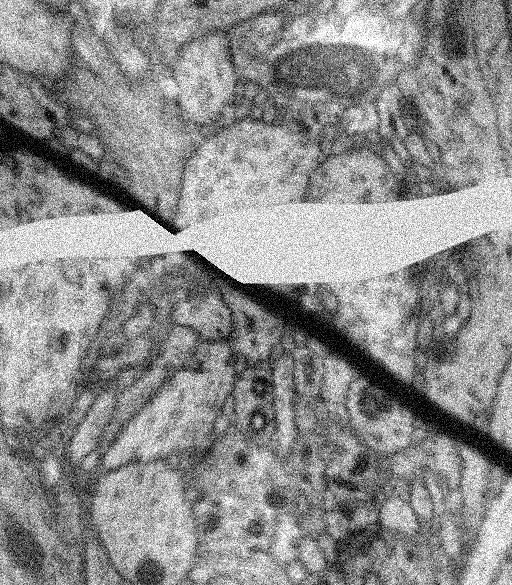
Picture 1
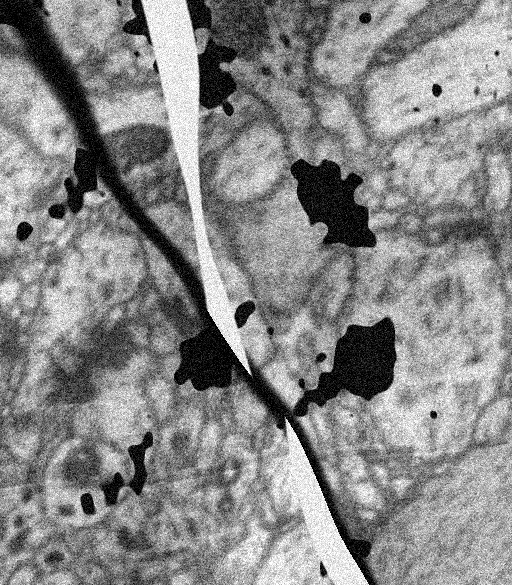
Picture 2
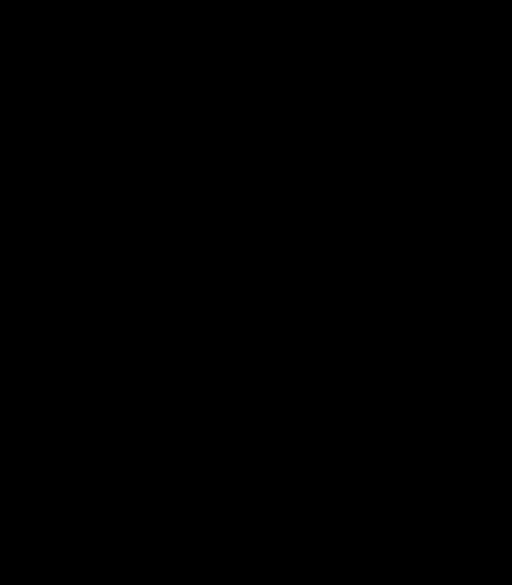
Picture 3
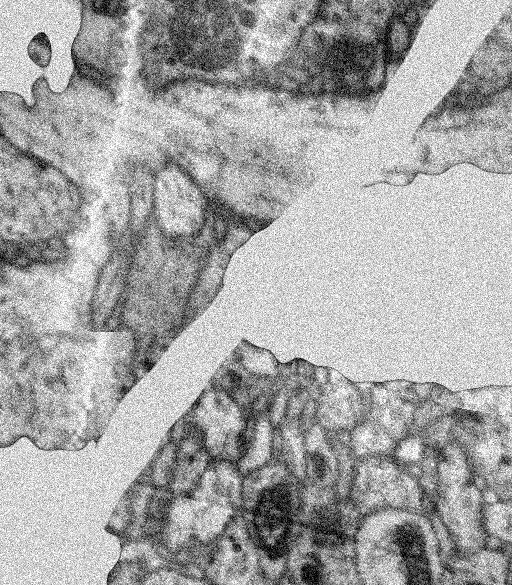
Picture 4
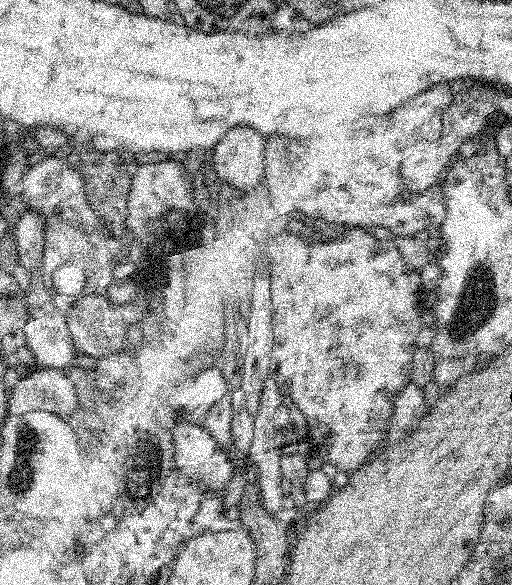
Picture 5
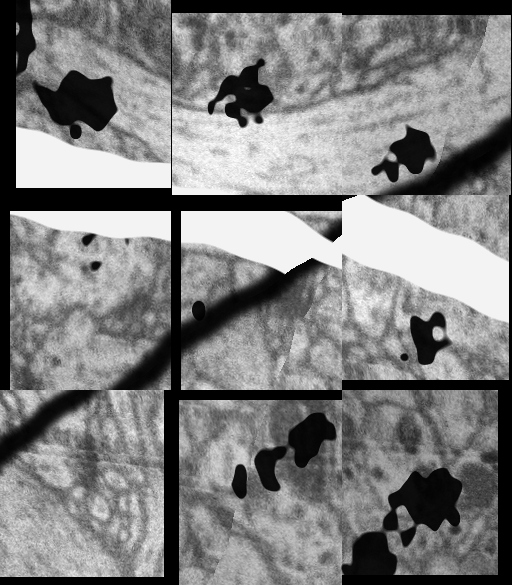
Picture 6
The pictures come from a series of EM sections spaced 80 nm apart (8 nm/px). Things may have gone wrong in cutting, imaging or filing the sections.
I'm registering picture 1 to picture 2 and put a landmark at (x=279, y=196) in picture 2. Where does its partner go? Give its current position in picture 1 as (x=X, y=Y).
(x=172, y=125)

